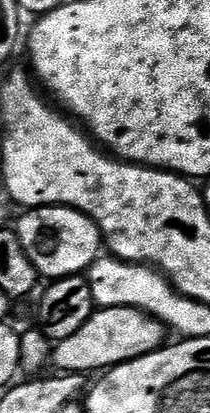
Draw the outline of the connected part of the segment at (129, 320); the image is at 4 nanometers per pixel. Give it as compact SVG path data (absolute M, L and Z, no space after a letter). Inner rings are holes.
M98 308L90 315L88 322L84 322L84 326L76 330L76 334L53 345L52 364L53 367L58 367L57 371L62 374L98 374L144 354L152 354L163 347L167 340L166 325L149 312L141 312L139 308Z

